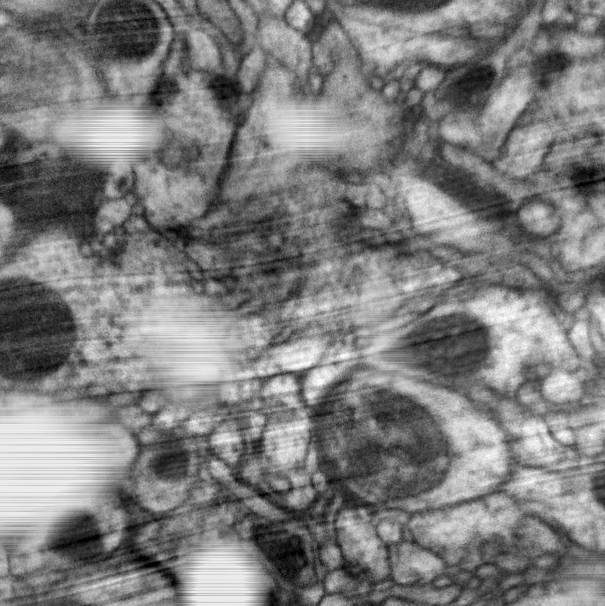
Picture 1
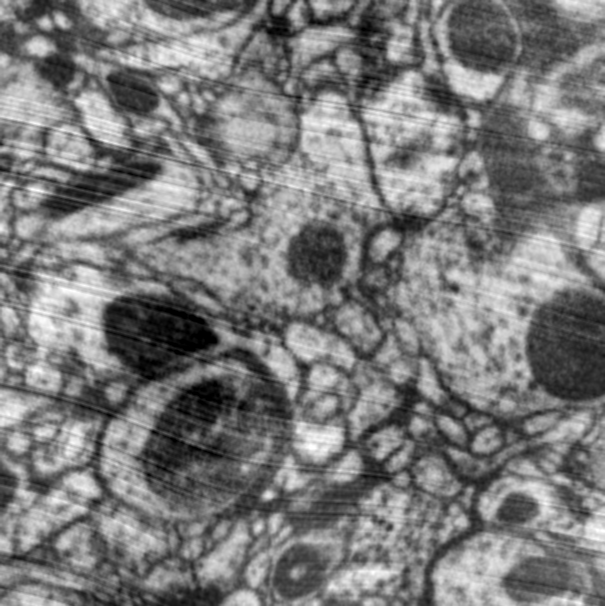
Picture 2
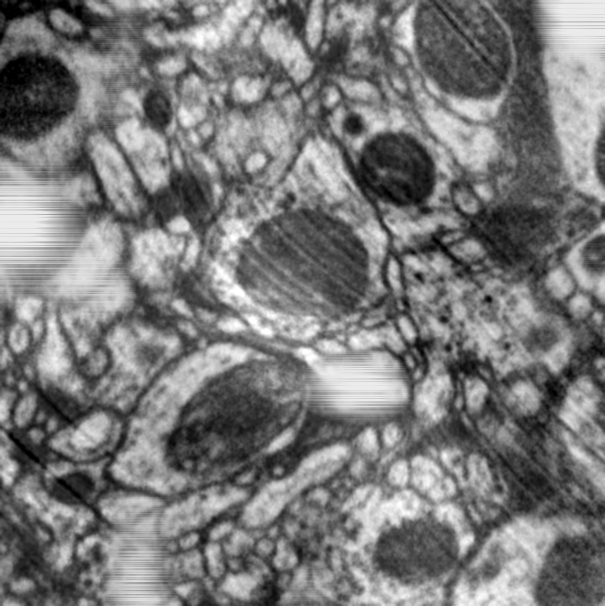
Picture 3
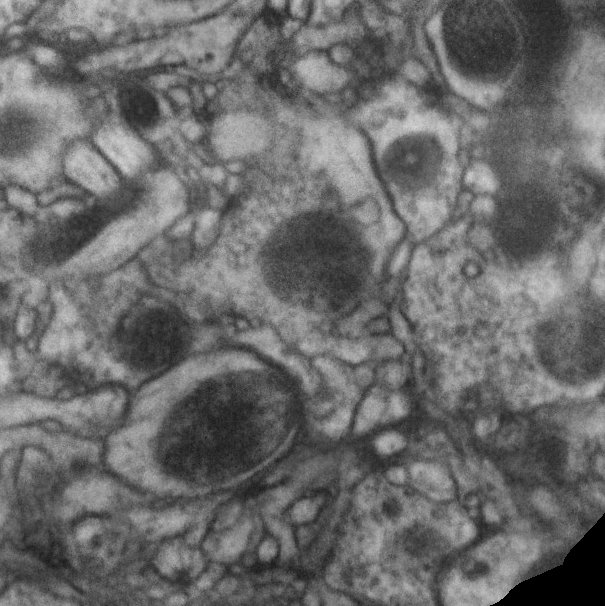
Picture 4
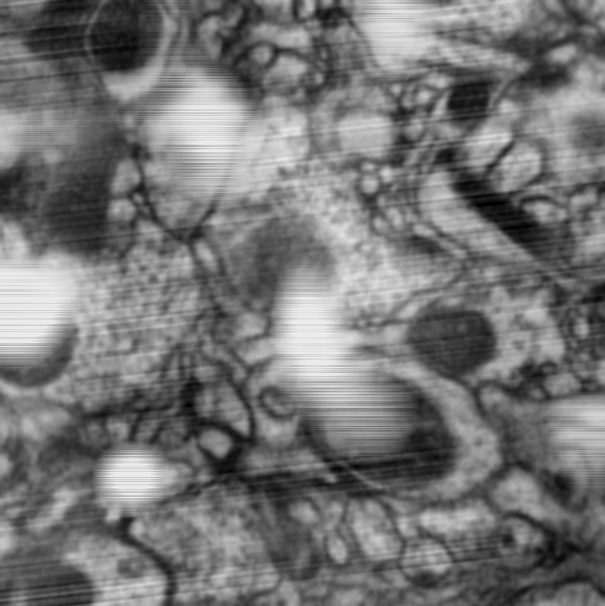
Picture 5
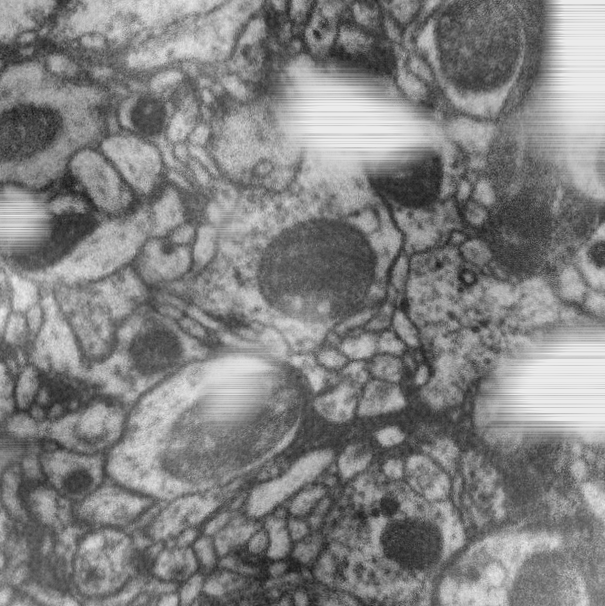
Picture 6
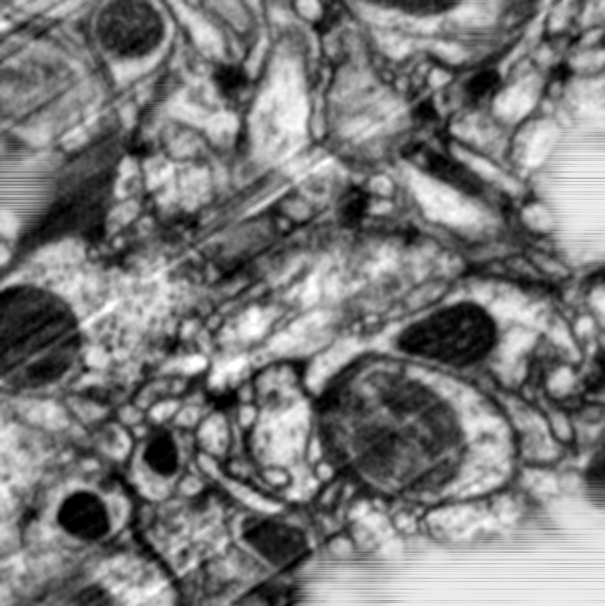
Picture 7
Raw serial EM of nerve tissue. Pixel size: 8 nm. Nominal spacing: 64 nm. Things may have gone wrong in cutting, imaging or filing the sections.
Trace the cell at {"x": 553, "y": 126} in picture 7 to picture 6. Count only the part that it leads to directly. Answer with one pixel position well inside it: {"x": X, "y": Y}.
{"x": 96, "y": 177}

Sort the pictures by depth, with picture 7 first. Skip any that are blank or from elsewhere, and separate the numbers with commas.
7, 1, 2, 5, 4, 6, 3

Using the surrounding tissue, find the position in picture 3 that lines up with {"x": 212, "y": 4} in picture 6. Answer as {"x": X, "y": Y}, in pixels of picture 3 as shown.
{"x": 221, "y": 0}

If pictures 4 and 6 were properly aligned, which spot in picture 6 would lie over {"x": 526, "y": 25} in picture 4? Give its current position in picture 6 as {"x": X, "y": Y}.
{"x": 527, "y": 18}

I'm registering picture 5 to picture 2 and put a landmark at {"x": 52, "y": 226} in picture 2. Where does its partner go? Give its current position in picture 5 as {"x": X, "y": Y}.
{"x": 523, "y": 246}

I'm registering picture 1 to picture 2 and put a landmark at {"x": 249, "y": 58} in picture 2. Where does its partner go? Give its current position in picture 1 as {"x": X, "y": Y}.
{"x": 345, "y": 54}

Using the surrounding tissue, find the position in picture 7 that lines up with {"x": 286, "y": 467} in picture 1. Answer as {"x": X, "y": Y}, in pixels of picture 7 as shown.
{"x": 282, "y": 459}

